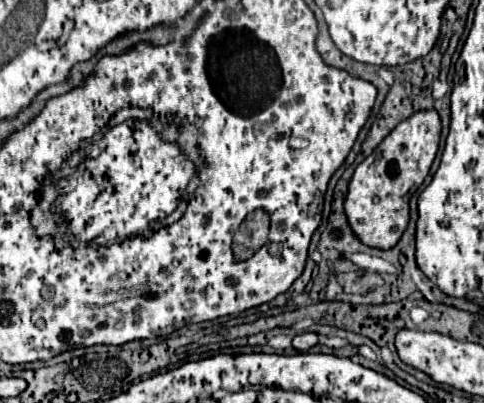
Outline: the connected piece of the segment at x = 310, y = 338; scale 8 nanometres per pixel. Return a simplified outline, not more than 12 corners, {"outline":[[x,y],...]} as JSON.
{"outline":[[315,333],[295,335],[293,347],[297,351],[309,351],[317,345]]}

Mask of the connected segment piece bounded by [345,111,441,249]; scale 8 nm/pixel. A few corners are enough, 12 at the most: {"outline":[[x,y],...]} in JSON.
{"outline":[[437,111],[401,121],[357,165],[351,231],[391,249],[439,149]]}

